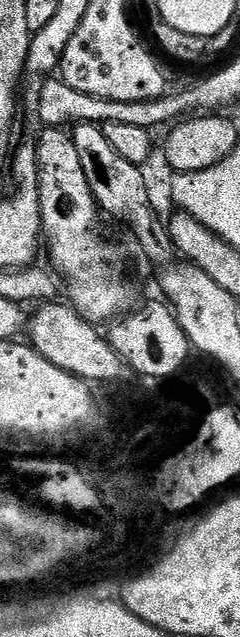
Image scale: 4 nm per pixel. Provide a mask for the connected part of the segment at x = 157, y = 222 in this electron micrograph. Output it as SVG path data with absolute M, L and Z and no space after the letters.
M97 124L74 125L70 133L72 142L76 144L78 157L81 158L85 178L91 187L92 194L100 209L107 212L115 220L120 220L125 227L131 228L139 248L151 260L176 259L175 243L165 220L159 217L155 204L151 201L151 188L143 177L144 169L140 165L129 162L109 146L109 138L105 138L102 127Z

